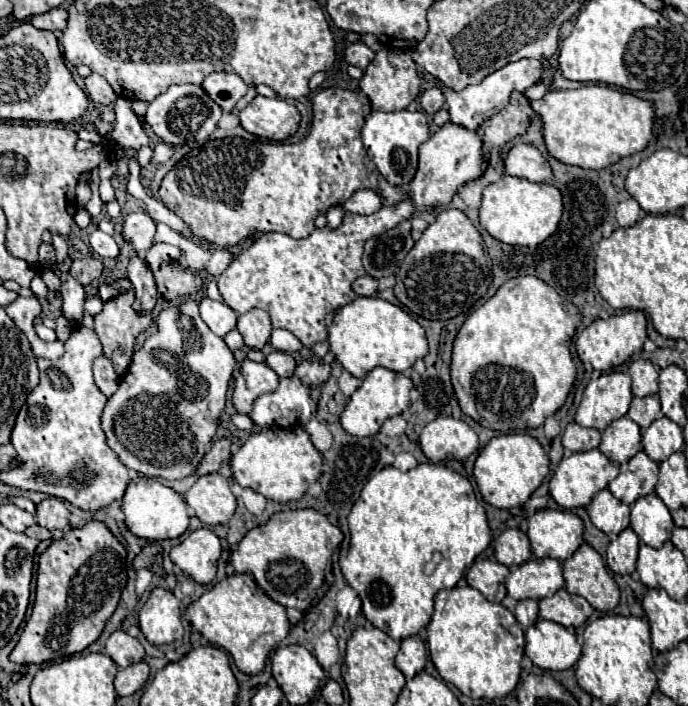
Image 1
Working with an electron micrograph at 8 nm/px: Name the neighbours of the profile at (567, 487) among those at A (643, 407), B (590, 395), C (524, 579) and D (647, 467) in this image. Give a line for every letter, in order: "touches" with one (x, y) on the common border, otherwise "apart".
A: apart
B: apart
C: apart
D: touches (615, 476)

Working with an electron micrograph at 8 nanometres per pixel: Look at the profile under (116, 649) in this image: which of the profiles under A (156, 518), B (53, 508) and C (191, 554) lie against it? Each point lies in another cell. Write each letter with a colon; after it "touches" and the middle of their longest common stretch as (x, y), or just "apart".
A: apart
B: apart
C: apart

